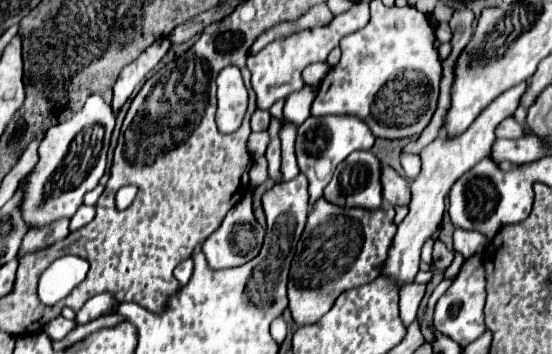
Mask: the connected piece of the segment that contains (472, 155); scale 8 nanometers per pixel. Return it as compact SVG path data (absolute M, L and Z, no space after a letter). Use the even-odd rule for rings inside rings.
M527 81L519 83L517 87L501 93L493 103L489 103L489 107L485 107L485 111L481 111L481 115L469 125L467 131L463 131L461 135L449 137L449 135L439 135L433 143L429 143L423 151L421 151L421 173L417 175L417 179L411 185L411 203L409 203L409 215L403 219L403 223L397 229L397 235L393 239L393 247L389 251L389 259L385 263L385 275L397 279L397 285L401 283L411 283L419 271L419 253L423 243L429 239L429 235L433 235L433 231L439 227L443 211L445 211L445 197L451 189L451 185L463 175L467 173L473 165L477 165L481 159L491 157L491 149L495 143L495 129L497 125L511 117L515 113L515 109L519 107L519 101L527 89Z

